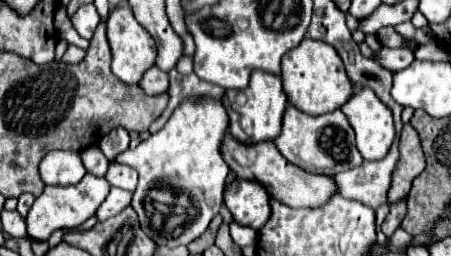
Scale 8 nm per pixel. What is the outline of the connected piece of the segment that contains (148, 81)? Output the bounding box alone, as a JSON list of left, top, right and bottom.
[139,66,169,94]

